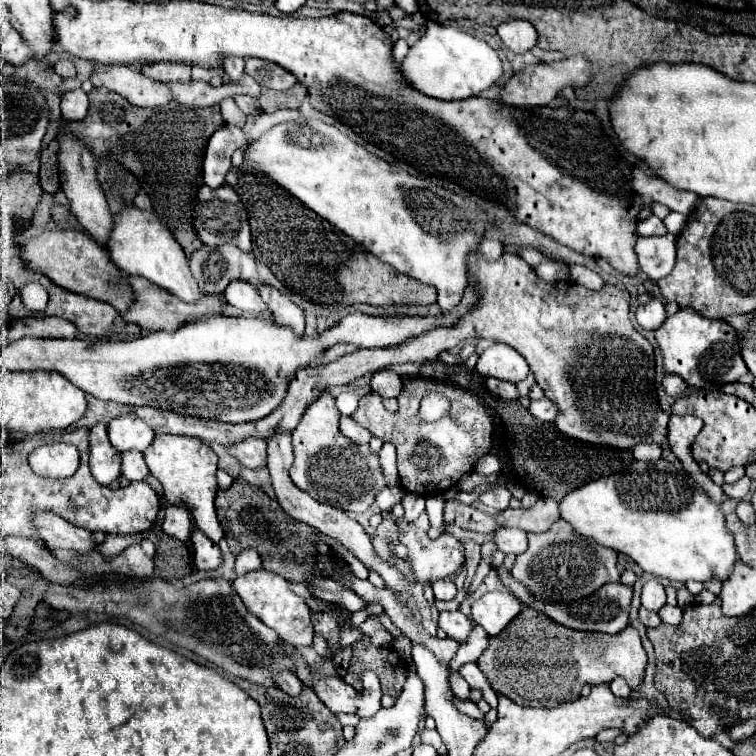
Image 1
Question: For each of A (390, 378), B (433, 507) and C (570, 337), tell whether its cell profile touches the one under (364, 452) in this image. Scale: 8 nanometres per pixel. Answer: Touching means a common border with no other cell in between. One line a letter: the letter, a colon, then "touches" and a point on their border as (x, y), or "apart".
A: apart
B: apart
C: touches (306, 409)

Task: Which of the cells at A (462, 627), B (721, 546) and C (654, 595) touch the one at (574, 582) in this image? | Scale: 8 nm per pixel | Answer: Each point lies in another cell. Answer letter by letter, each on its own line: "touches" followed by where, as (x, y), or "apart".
A: apart
B: touches (586, 537)
C: apart

